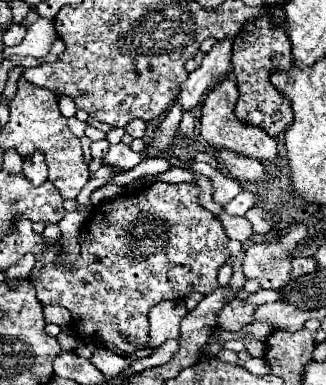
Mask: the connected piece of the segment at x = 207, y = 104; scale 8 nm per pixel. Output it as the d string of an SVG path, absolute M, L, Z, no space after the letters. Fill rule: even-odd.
M224 78L222 82L218 82L210 90L206 100L202 102L202 116L200 116L200 134L202 134L202 138L214 148L228 148L228 150L234 150L234 152L244 154L248 158L256 158L260 162L272 160L278 152L276 140L272 136L268 136L266 130L262 130L258 126L252 126L252 124L240 122L234 114L236 100L238 100L238 88L236 88L234 80L230 80L230 78Z

